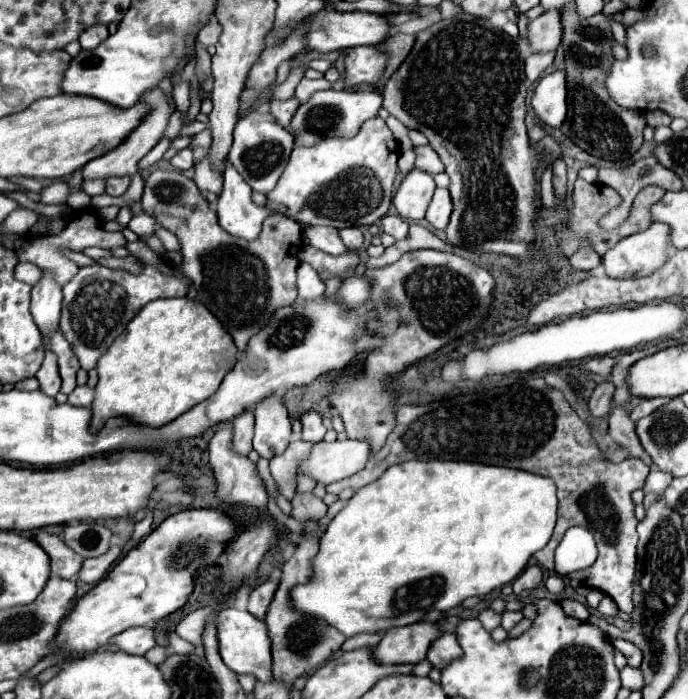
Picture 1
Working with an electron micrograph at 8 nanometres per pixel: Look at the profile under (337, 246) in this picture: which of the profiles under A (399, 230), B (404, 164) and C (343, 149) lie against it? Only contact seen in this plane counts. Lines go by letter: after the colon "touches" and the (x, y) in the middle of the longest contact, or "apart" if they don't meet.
A: apart
B: apart
C: touches (325, 225)

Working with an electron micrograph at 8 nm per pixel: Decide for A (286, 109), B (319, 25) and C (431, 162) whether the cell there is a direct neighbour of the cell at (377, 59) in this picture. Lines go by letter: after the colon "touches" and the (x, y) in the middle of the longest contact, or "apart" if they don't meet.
A: apart
B: touches (363, 45)
C: apart

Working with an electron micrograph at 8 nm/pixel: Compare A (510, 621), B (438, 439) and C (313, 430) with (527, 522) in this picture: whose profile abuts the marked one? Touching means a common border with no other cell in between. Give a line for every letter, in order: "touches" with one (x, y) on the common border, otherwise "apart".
A: apart
B: touches (486, 464)
C: apart

